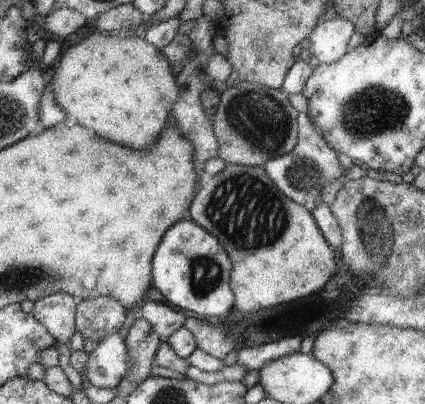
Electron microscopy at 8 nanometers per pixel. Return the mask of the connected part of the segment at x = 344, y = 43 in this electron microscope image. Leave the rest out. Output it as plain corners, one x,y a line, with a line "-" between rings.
338,17
326,20
310,33
309,51
319,64
332,64
348,52
348,40
354,34
354,23

